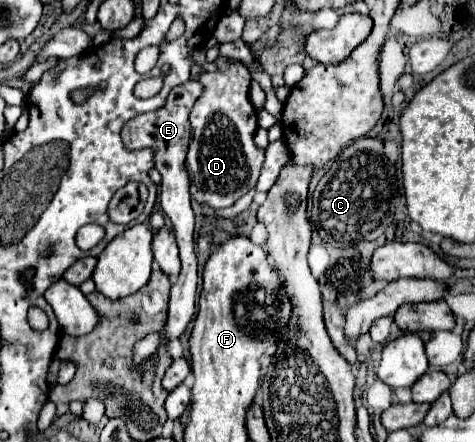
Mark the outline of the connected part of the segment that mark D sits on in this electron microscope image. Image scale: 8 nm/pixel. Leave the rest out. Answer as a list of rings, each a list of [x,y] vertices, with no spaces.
[[[217,60],[217,72],[205,72],[199,82],[205,86],[201,98],[191,110],[191,144],[187,152],[187,172],[191,178],[191,198],[201,206],[221,210],[233,206],[243,194],[255,188],[261,174],[265,152],[255,146],[257,110],[249,100],[251,74],[243,64]]]

